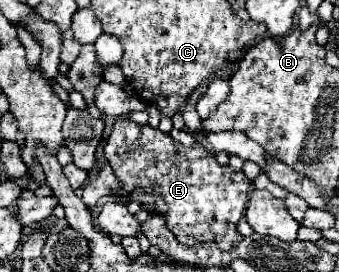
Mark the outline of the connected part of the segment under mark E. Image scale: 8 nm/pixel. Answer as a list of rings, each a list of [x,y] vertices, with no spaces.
[[[118,118],[114,122],[112,134],[106,140],[104,156],[112,164],[112,170],[120,182],[120,188],[112,192],[110,198],[120,204],[138,202],[140,206],[144,206],[148,214],[160,214],[178,242],[186,246],[196,246],[202,242],[218,242],[222,252],[230,252],[244,238],[236,230],[236,226],[246,212],[248,180],[242,172],[232,172],[230,164],[224,164],[224,166],[218,164],[202,144],[184,146],[178,140],[174,140],[170,134],[158,128],[152,128],[148,124],[146,126],[136,124],[130,118]]]

